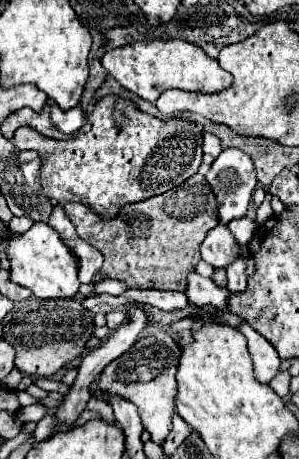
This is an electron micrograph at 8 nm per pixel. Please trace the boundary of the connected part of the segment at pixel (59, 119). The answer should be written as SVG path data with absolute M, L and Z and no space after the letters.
M52 105L50 107L50 121L60 133L68 135L68 133L76 133L82 127L84 117L82 117L80 107L74 107L72 111L60 111L58 105Z

